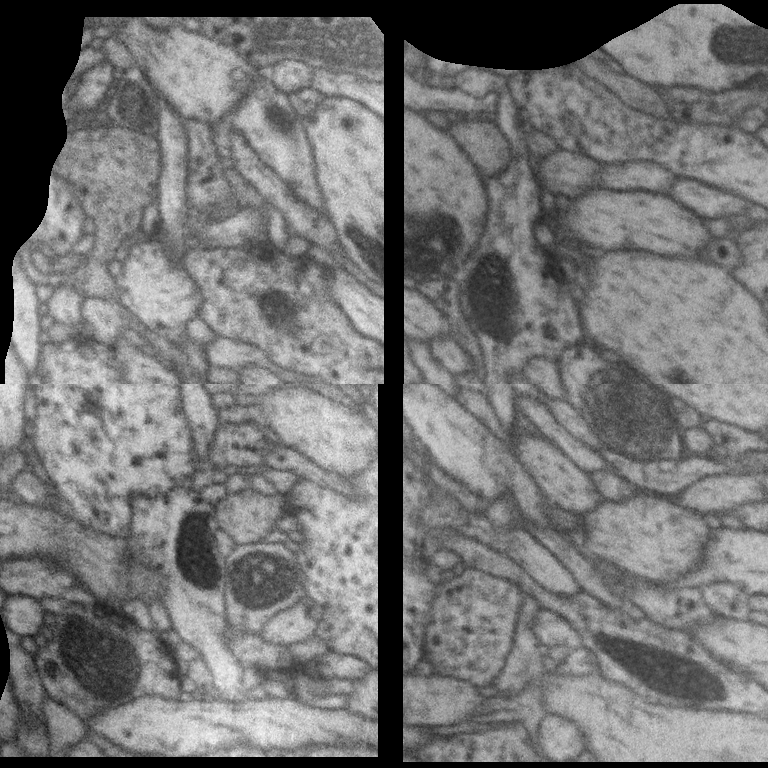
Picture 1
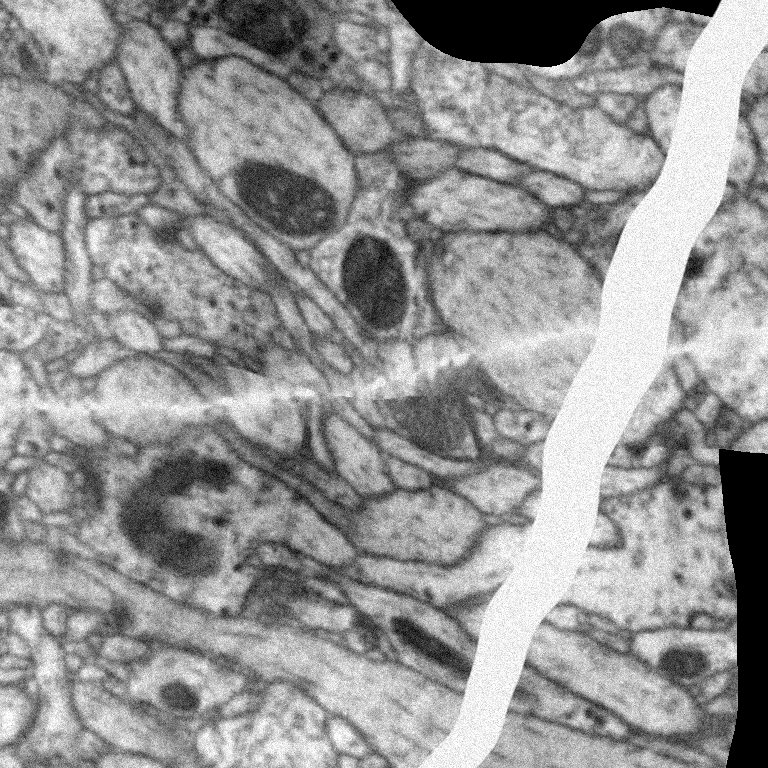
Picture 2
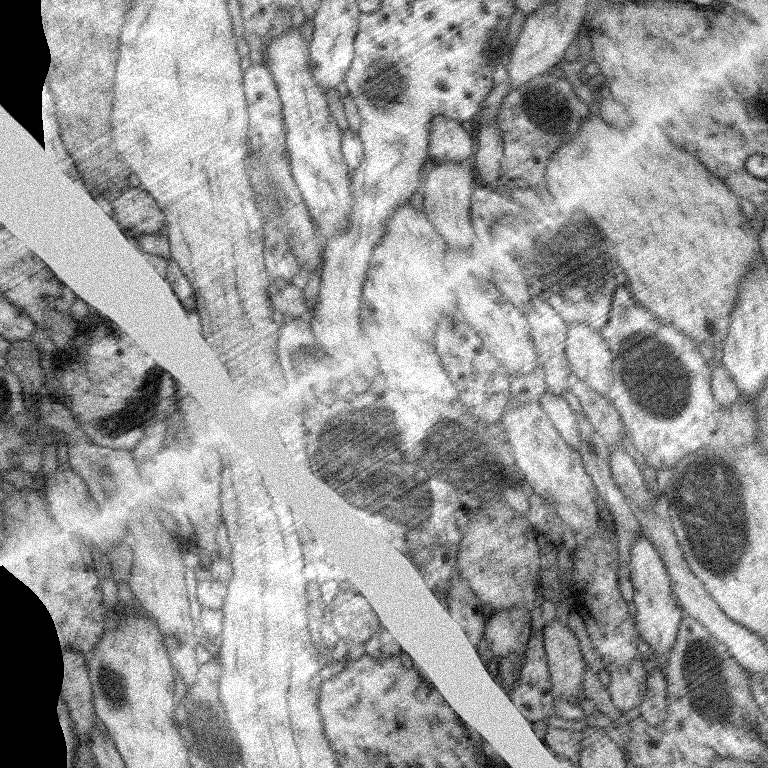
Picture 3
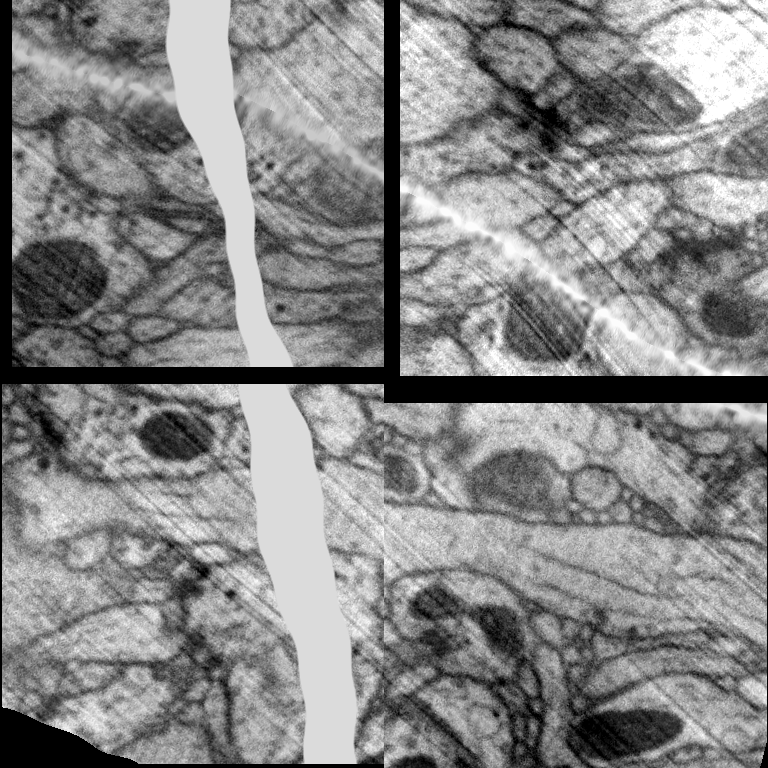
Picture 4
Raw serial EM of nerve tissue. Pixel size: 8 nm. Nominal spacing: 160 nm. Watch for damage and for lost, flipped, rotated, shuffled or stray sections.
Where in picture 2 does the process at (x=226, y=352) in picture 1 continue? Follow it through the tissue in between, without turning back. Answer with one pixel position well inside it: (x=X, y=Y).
(x=108, y=299)

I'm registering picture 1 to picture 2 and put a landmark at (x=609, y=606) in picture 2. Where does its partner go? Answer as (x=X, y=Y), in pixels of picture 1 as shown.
(x=756, y=587)

